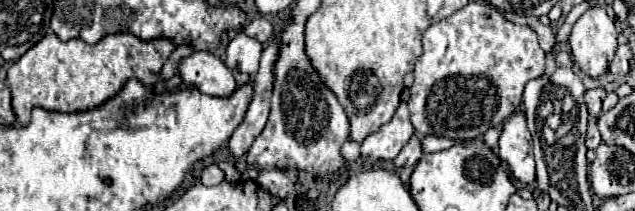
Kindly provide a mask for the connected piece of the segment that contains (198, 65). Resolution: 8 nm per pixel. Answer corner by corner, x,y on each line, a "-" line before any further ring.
194,52
182,58
178,76
186,88
196,88
210,96
230,96
238,86
224,62
210,52

